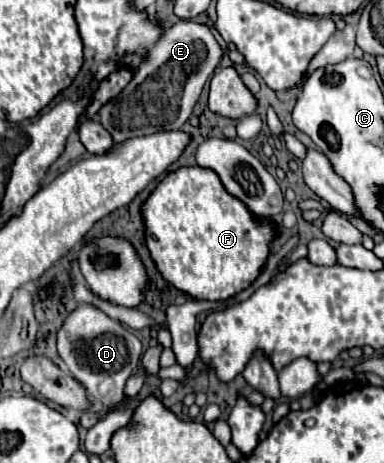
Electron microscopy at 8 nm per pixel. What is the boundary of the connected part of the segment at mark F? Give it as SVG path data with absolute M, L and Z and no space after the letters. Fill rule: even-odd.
M198 165L180 167L168 173L156 185L156 189L148 195L148 199L142 203L140 211L146 225L146 247L158 271L170 285L190 295L192 299L222 301L250 287L254 279L260 275L262 265L266 263L266 257L270 253L268 249L270 241L276 237L272 223L258 225L258 221L250 217L250 211L246 209L246 205L242 205L242 201L238 201L236 197L230 197L230 193L222 189L218 175Z

